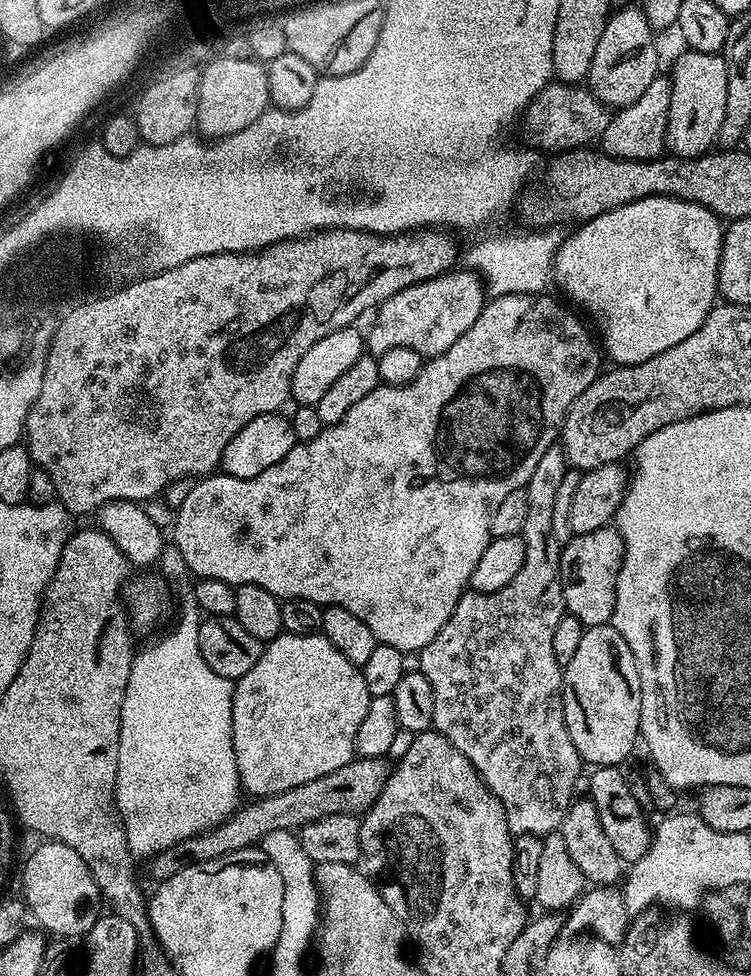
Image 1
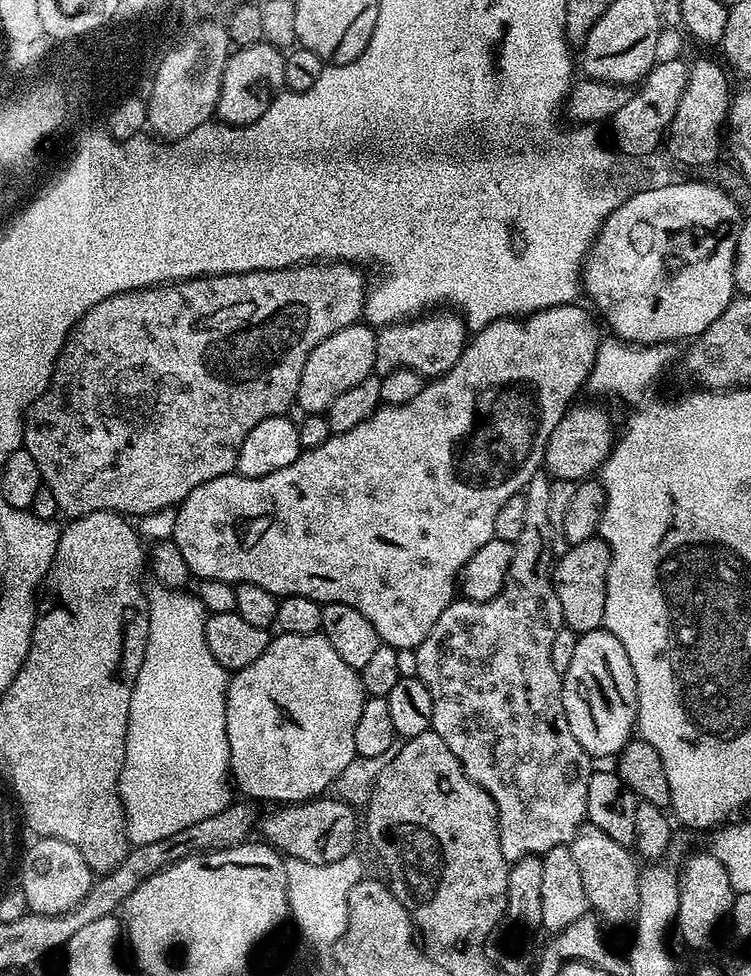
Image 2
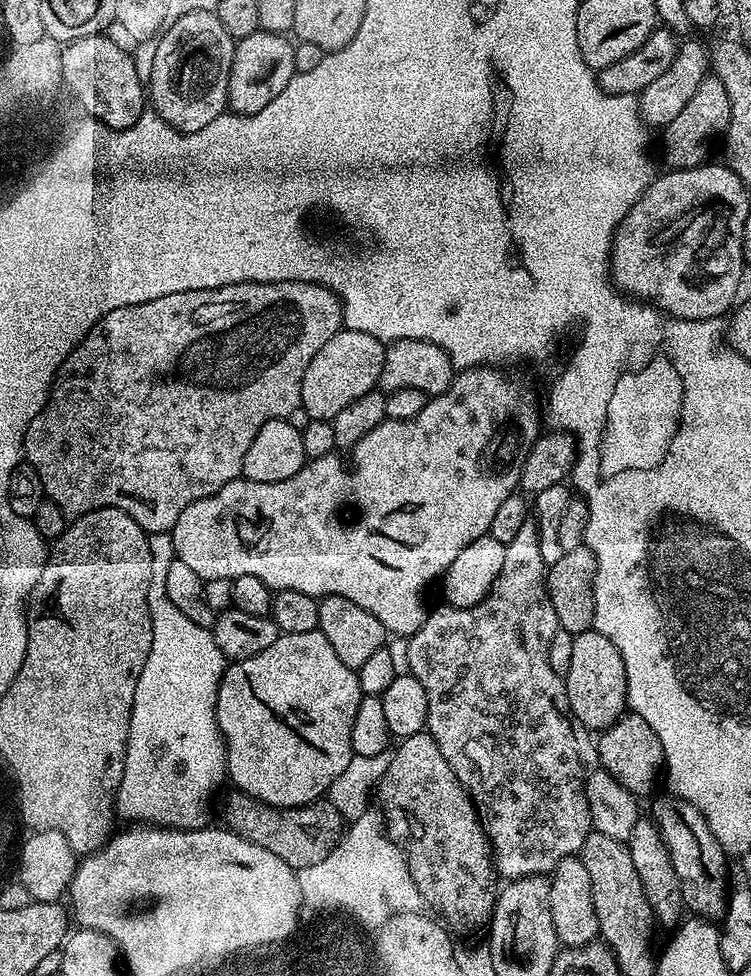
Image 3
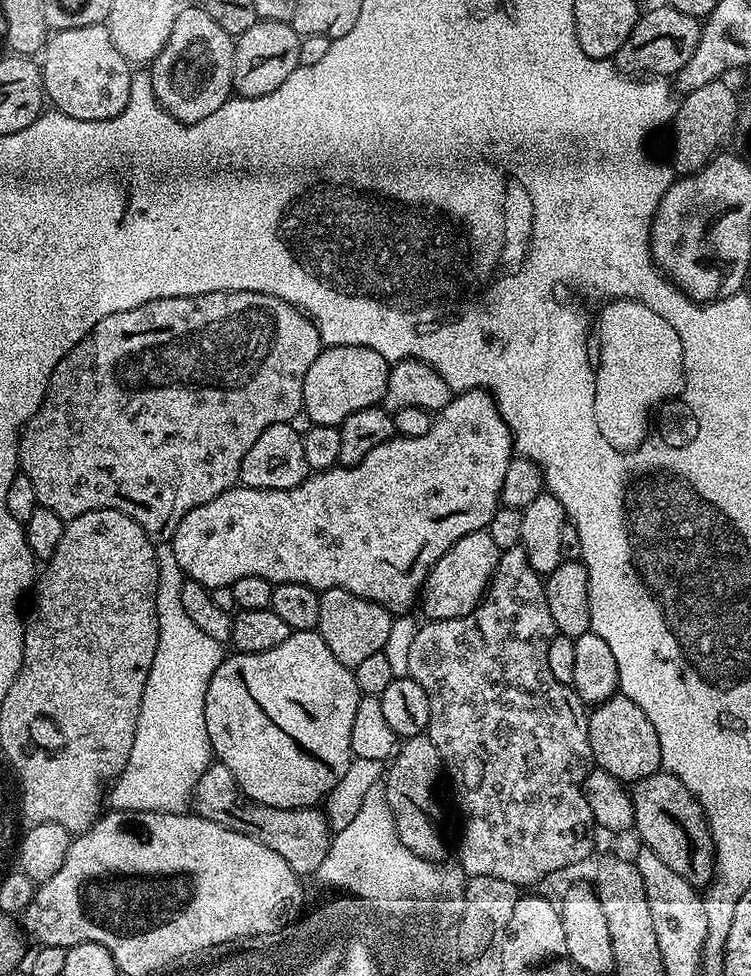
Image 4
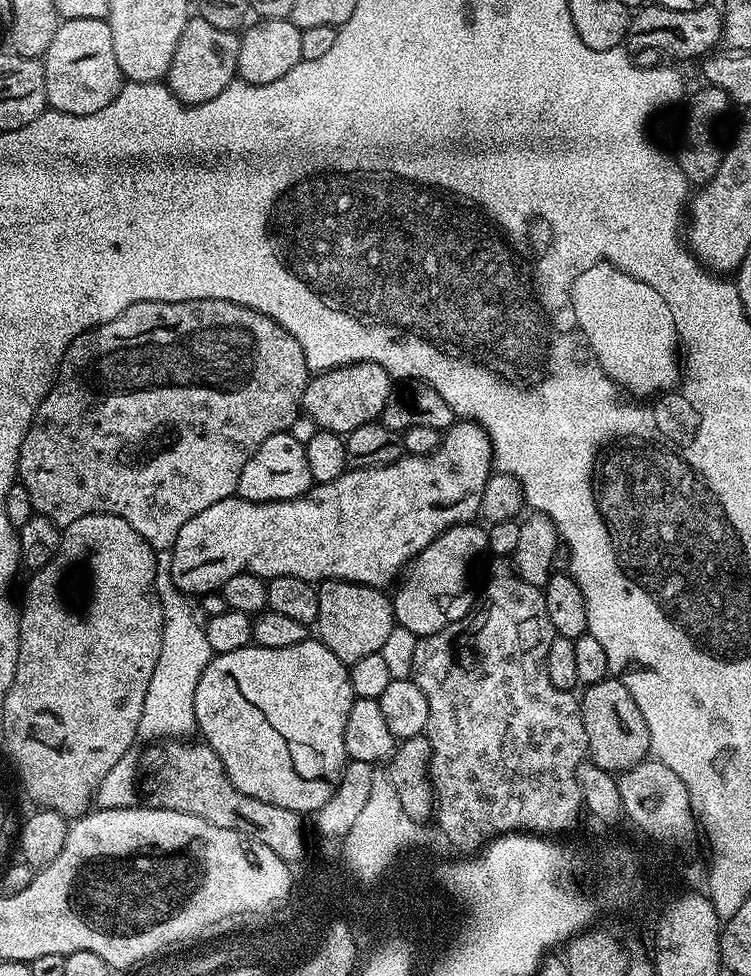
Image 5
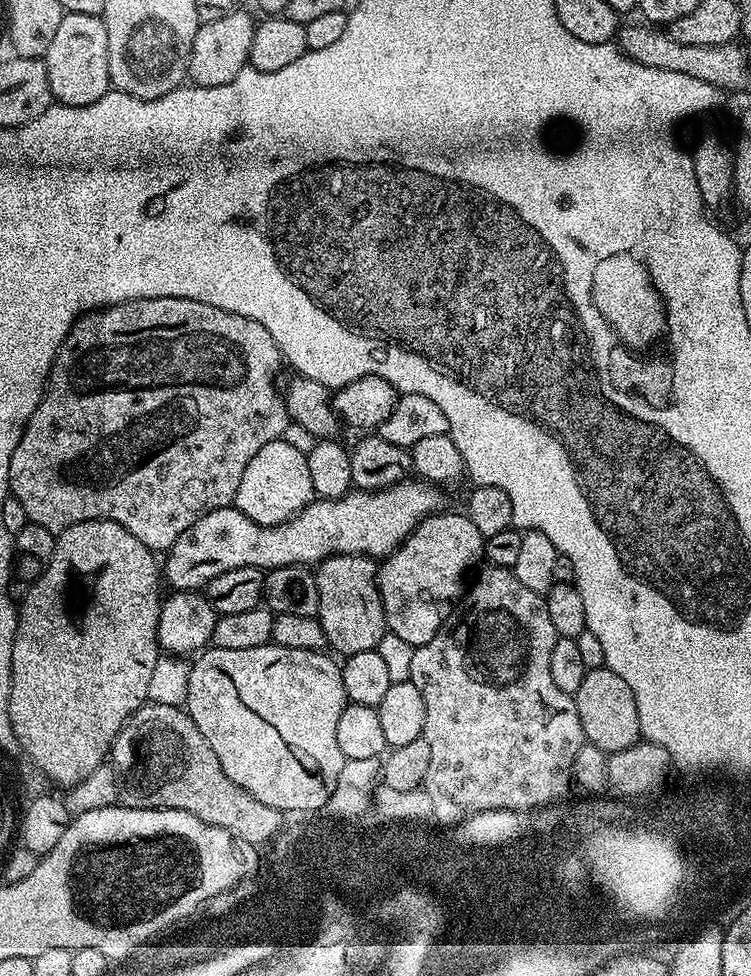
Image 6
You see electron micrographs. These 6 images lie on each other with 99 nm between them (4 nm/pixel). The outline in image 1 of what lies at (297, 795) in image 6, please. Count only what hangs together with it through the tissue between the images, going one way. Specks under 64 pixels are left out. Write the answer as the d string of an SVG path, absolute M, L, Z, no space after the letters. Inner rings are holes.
M284 632L275 636L273 640L264 644L264 653L254 662L251 670L246 670L240 680L235 681L232 690L232 741L234 742L234 758L240 775L240 786L249 797L277 796L286 790L294 790L294 786L306 786L306 782L314 782L314 778L322 778L322 774L334 774L342 766L346 766L356 756L356 739L358 738L358 725L362 718L366 718L366 710L372 701L371 694L366 690L363 671L357 665L352 664L334 646L330 646L324 635L303 636L302 634L290 634Z

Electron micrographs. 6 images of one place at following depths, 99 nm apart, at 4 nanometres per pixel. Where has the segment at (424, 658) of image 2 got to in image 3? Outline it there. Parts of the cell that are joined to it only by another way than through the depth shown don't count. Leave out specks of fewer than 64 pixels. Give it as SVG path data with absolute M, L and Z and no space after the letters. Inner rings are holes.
M530 518L526 522L522 522L522 530L518 530L514 542L505 544L504 549L506 550L506 558L502 562L502 574L498 574L492 592L485 600L478 602L478 606L470 606L469 608L433 607L424 619L424 625L412 636L407 637L407 642L409 644L409 673L414 678L418 678L418 682L422 682L422 690L426 690L428 695L426 731L429 736L434 738L434 742L438 742L438 750L442 754L442 758L446 758L446 762L454 770L458 782L462 782L462 786L472 797L472 803L475 804L476 811L480 813L480 824L484 828L485 834L488 835L489 844L492 845L497 873L505 881L509 881L517 880L523 876L551 874L560 860L580 853L592 828L592 815L590 814L590 806L586 802L584 787L588 781L589 772L597 767L598 761L597 745L594 743L589 729L583 726L574 727L573 717L568 711L568 695L564 692L562 677L554 674L554 670L550 670L550 662L548 661L550 638L554 638L554 634L561 626L558 622L558 614L554 614L554 602L550 602L548 597L546 566L542 562L540 531L536 529L535 519Z

